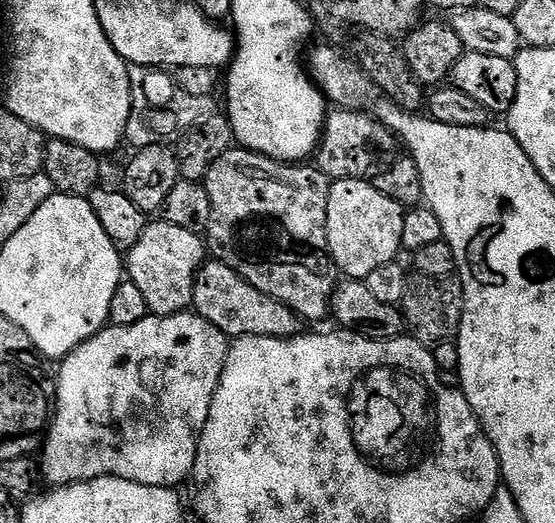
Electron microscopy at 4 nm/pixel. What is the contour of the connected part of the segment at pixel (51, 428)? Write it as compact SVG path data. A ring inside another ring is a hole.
M195 311L171 313L165 317L149 315L130 327L112 325L105 327L80 344L73 353L59 362L60 382L54 385L54 416L46 430L44 441L44 459L42 458L42 473L49 481L49 486L59 487L72 485L75 481L93 481L99 477L117 477L130 479L134 483L142 483L150 487L166 487L176 489L187 482L192 476L192 468L198 455L198 443L202 431L206 427L206 419L210 415L210 403L214 399L214 391L222 379L222 371L226 367L230 339L214 323L202 319Z

